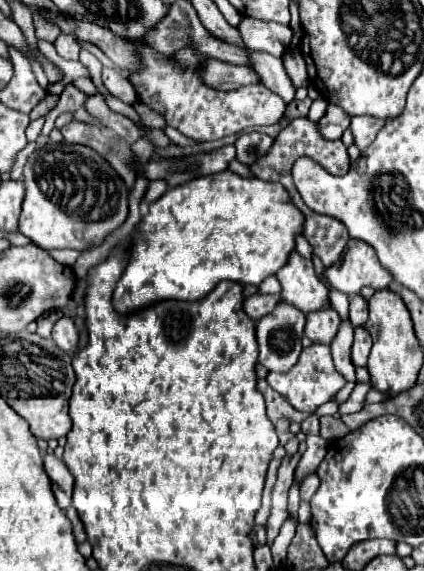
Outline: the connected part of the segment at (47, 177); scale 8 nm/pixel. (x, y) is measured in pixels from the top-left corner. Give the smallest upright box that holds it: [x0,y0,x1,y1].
[20,144,128,250]

